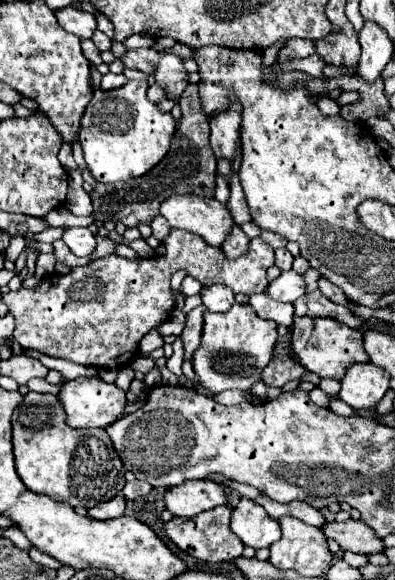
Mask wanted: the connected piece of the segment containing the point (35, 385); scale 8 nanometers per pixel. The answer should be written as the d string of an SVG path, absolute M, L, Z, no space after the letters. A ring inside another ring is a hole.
M62 377L62 379L59 381L58 384L52 385L49 384L45 379L34 378L29 381L29 390L39 392L39 393L51 393L51 394L58 395L61 386L66 381L67 380Z

